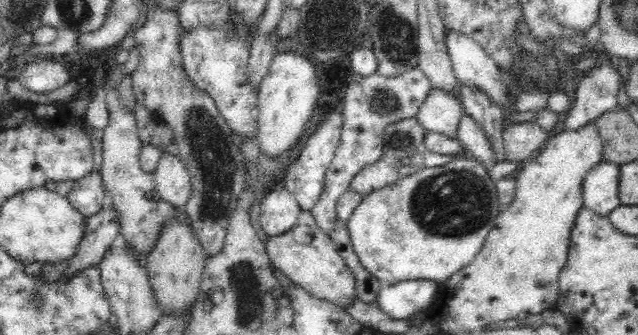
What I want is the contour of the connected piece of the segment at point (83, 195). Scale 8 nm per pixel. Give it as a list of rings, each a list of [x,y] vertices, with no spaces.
[[[95,171],[79,179],[66,195],[70,204],[84,216],[91,216],[105,201],[102,174]]]

